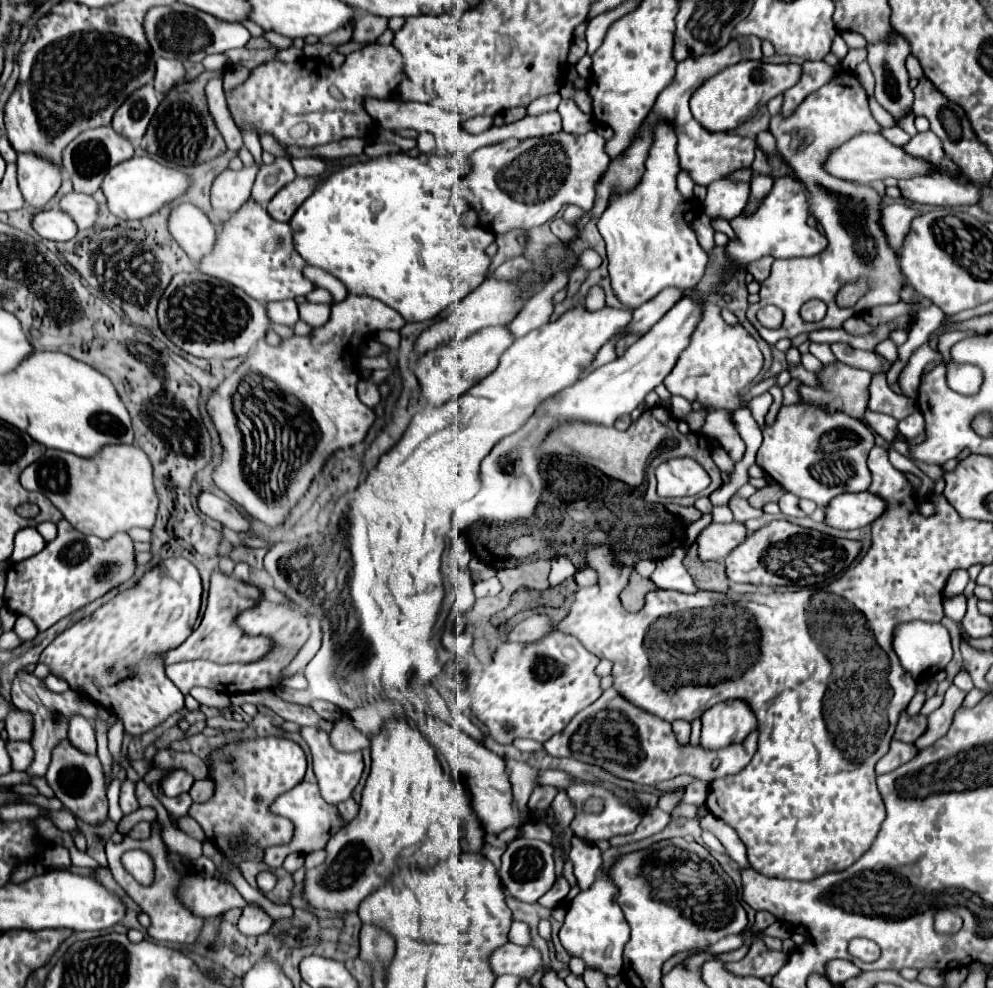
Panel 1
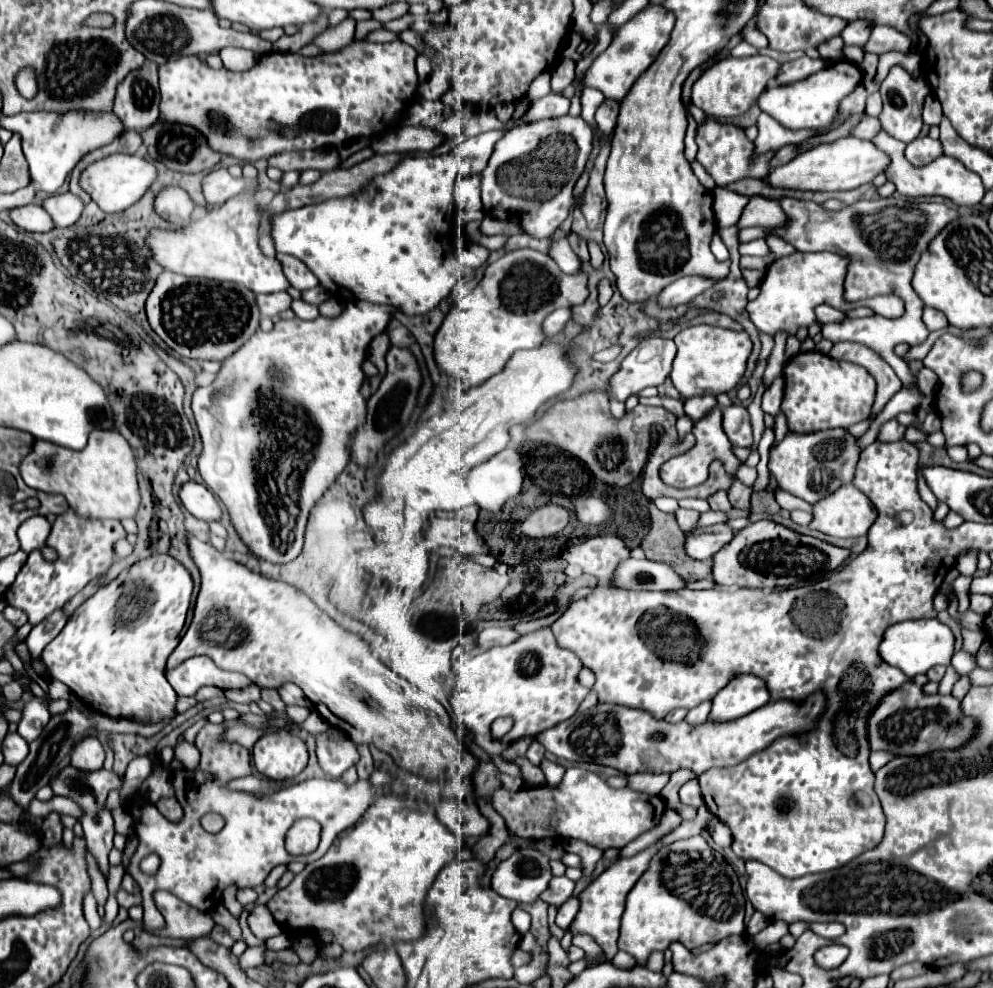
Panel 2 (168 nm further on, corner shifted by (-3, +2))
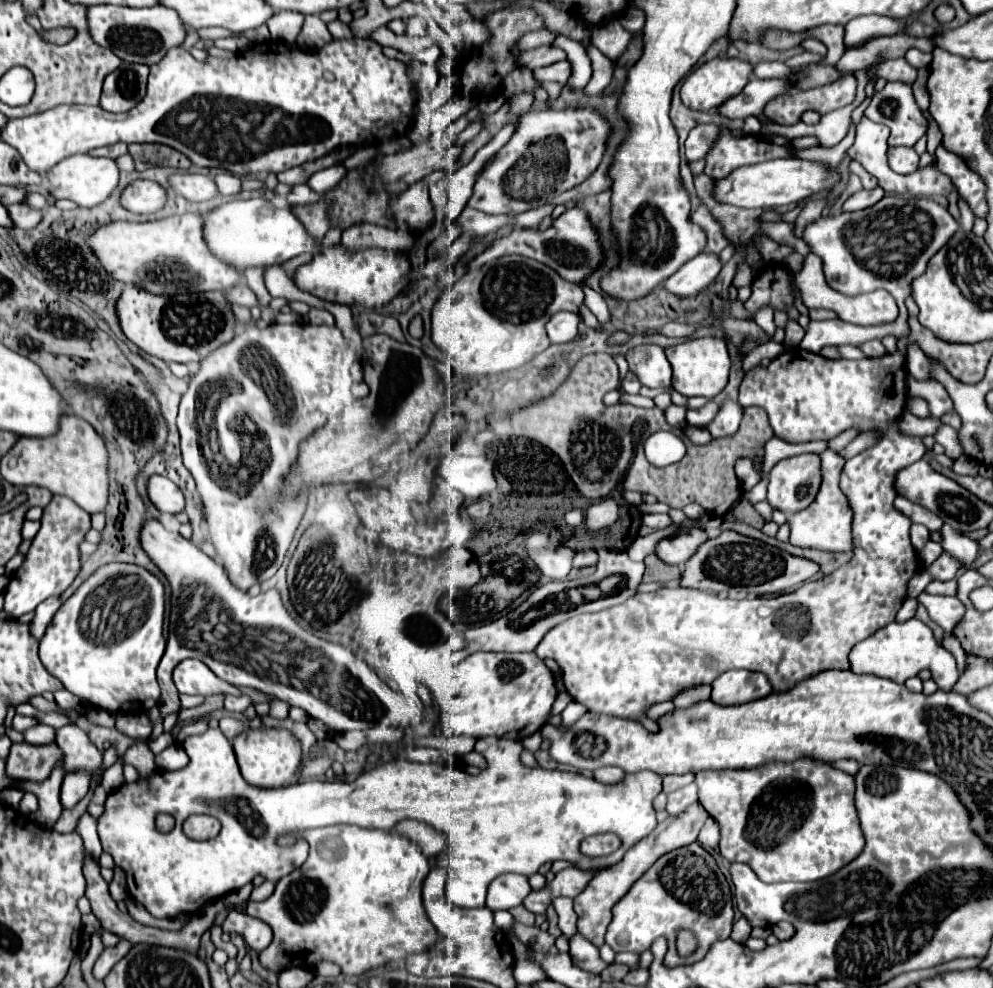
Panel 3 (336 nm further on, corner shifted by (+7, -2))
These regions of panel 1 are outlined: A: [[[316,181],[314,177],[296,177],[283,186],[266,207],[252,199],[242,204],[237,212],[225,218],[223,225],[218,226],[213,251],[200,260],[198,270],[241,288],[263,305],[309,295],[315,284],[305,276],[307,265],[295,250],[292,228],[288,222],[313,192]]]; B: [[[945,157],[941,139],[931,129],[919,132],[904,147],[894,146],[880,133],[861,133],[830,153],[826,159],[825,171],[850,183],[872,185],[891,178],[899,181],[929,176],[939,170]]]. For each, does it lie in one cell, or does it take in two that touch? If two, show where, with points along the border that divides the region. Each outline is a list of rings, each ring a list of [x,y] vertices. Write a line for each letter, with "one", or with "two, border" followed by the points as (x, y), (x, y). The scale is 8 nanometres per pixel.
A: two, border (266, 207), (266, 211), (274, 219), (287, 223)
B: two, border (904, 147), (913, 156), (928, 159), (939, 164)

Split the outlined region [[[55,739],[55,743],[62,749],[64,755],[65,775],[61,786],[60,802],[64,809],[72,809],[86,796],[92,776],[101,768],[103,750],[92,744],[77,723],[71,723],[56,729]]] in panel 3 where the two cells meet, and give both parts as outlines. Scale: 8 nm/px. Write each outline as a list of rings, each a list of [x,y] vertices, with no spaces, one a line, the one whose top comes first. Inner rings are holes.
[[[77,723],[56,729],[56,741],[64,755],[65,773],[73,770],[87,770],[91,776],[101,768],[103,750],[98,749]]]
[[[82,769],[65,773],[60,792],[60,802],[64,809],[74,808],[86,796],[91,778],[91,774]]]

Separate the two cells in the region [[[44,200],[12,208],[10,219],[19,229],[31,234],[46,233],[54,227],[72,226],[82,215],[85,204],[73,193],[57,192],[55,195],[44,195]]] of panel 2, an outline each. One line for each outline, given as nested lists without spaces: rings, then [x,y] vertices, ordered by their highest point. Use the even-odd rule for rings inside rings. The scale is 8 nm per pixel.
[[[57,192],[55,195],[44,195],[44,200],[39,200],[41,206],[50,215],[50,219],[55,223],[56,228],[66,228],[72,226],[82,215],[85,204],[73,193]]]
[[[38,201],[22,207],[12,208],[7,213],[19,229],[31,234],[46,233],[55,227],[50,215]]]

